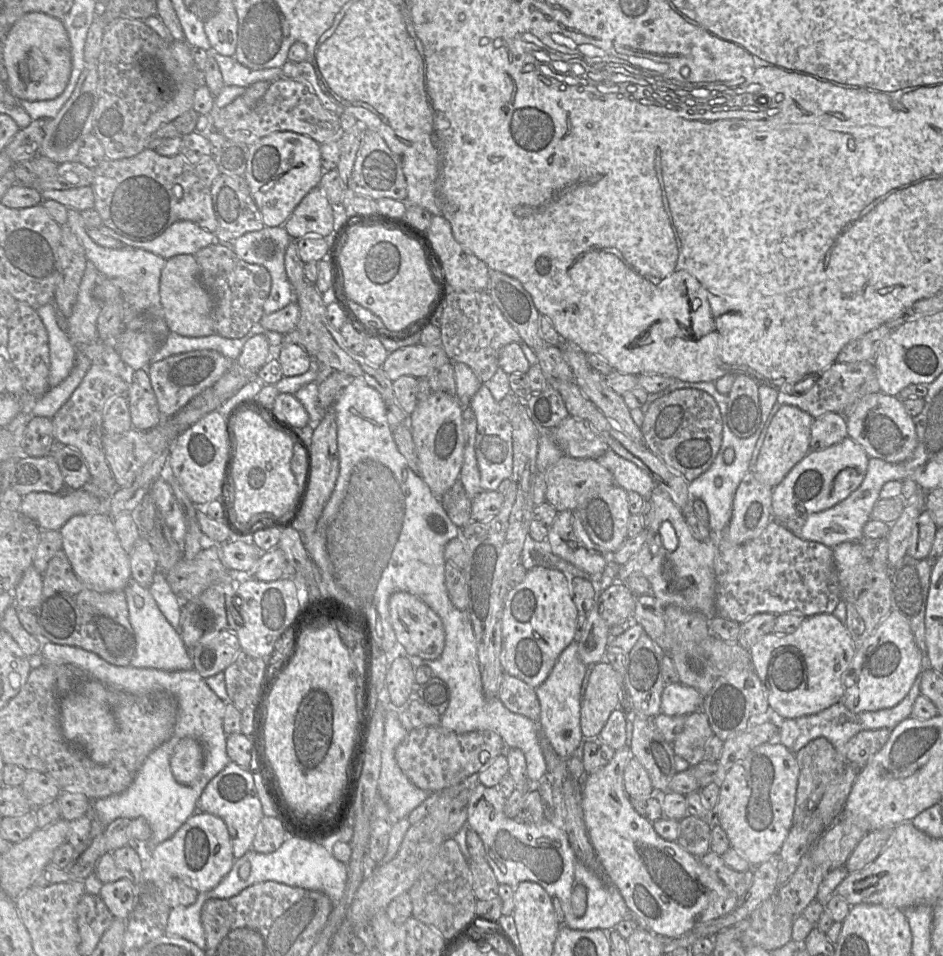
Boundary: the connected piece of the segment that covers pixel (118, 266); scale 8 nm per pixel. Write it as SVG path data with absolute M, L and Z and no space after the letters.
M67 208L67 214L67 224L82 245L88 262L104 277L110 279L125 278L135 283L145 293L149 299L149 321L147 323L147 330L157 336L161 345L166 339L168 332L170 332L164 319L164 310L160 299L160 277L167 260L140 248L125 246L120 249L110 249L101 247L87 234L88 228L84 224L79 211Z

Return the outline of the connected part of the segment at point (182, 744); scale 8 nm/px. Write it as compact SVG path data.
M190 737L179 741L170 759L173 777L183 785L190 785L199 778L203 764L203 747L196 739Z

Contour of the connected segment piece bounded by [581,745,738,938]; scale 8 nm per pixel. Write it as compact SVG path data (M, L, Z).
M628 745L623 746L615 750L613 758L610 760L608 764L599 768L598 770L588 773L585 775L582 781L582 789L581 789L581 804L584 815L584 822L587 828L589 840L596 852L598 860L600 862L601 868L609 878L609 880L617 887L620 894L622 895L625 904L630 911L632 919L634 919L638 925L638 927L646 927L652 933L662 936L662 937L680 937L684 934L687 934L693 930L697 925L708 922L713 919L717 919L723 915L731 912L737 902L738 897L736 894L727 888L710 870L701 862L701 860L690 852L682 848L676 841L668 841L663 839L654 829L653 823L640 815L633 807L631 803L631 798L627 794L624 788L624 769L631 757L630 747Z

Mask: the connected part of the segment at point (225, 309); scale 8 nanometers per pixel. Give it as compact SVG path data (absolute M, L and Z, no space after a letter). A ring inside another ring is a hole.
M215 243L199 250L194 255L199 266L199 280L213 302L213 321L215 333L229 339L245 336L253 325L259 323L264 315L263 306L271 290L271 275L262 265L250 264L239 258L234 251Z

